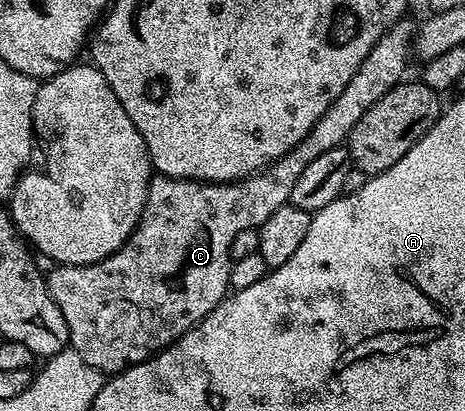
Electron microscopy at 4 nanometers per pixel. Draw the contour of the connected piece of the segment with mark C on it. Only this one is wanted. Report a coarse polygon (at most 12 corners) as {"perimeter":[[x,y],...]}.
{"perimeter":[[417,23],[237,182],[153,177],[122,248],[47,271],[71,349],[105,376],[230,293],[232,241],[405,77]]}

